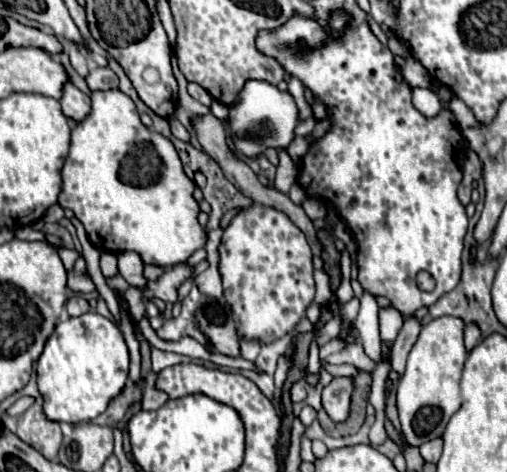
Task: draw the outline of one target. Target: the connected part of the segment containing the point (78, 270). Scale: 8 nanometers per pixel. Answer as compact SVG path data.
M78 257L74 271L68 273L68 289L76 291L76 293L92 293L96 289L88 271L86 271L86 263L82 257Z

